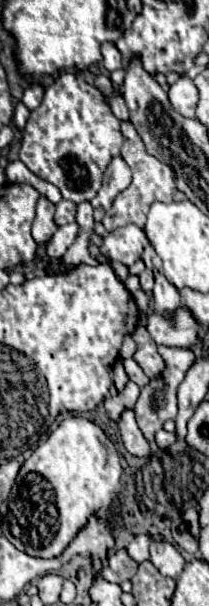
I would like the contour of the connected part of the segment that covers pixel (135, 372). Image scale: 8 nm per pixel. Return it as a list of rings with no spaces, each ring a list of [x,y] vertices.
[[[133,358],[123,360],[123,366],[125,366],[125,372],[127,372],[129,380],[133,380],[135,384],[147,384],[149,382],[149,378],[143,374],[143,370],[139,368],[139,364],[135,364]]]

